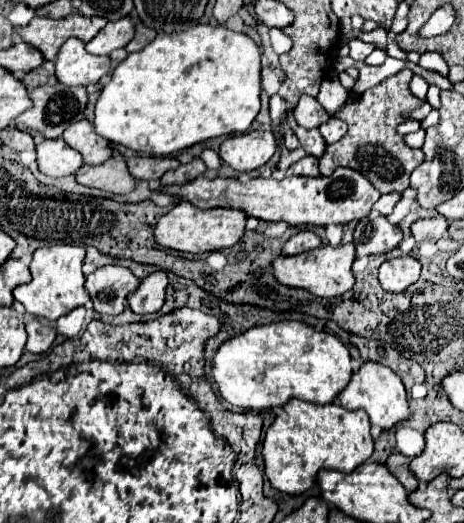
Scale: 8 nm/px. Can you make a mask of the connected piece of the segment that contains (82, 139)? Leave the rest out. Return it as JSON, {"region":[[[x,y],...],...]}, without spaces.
{"region":[[[86,119],[78,121],[78,123],[72,123],[62,139],[72,147],[76,149],[82,157],[84,157],[84,163],[88,165],[100,165],[102,161],[110,159],[112,155],[112,147],[106,139],[102,139],[96,131],[94,131],[94,125]]]}

